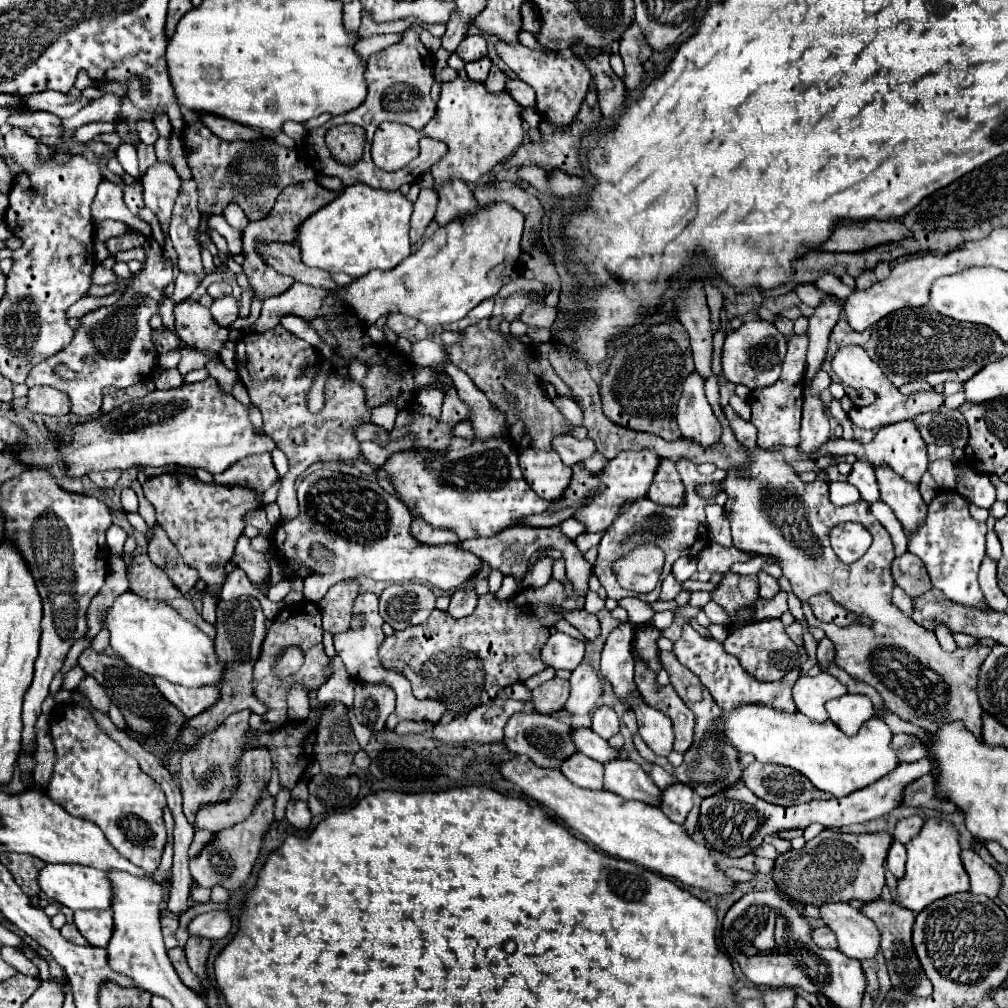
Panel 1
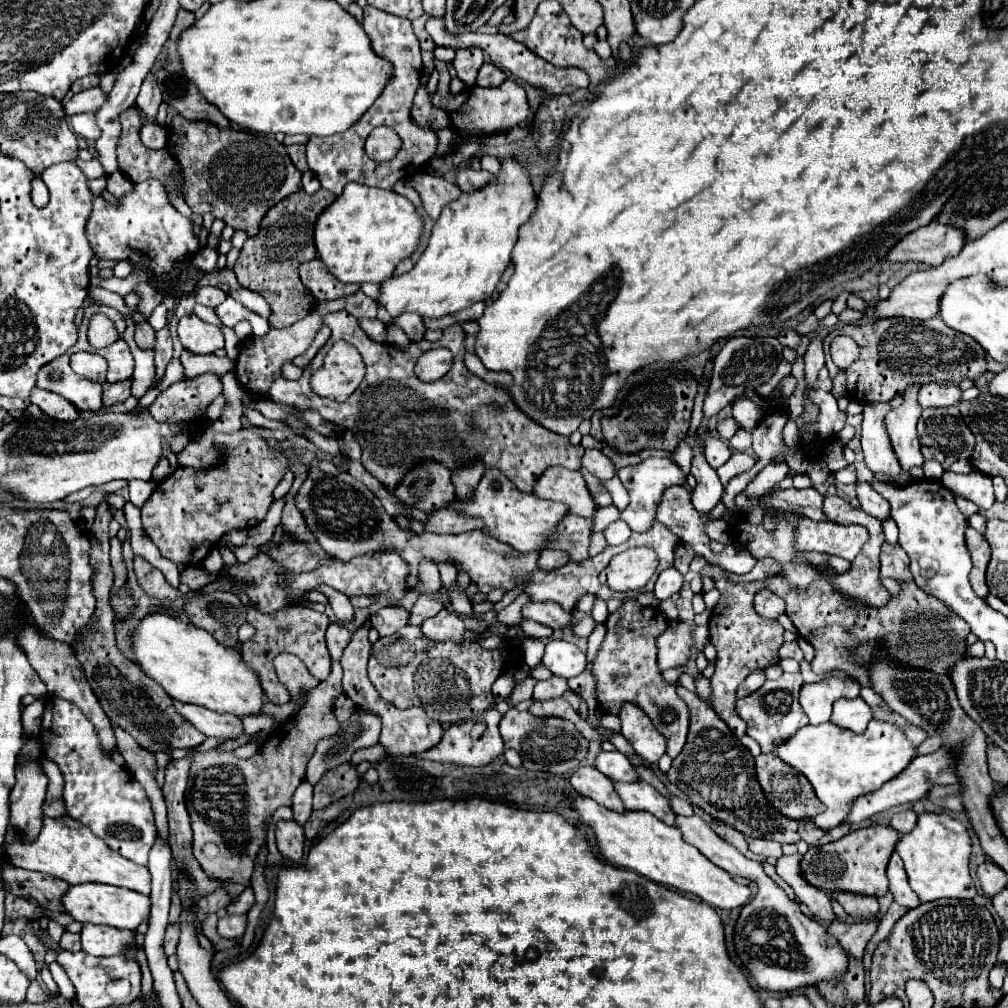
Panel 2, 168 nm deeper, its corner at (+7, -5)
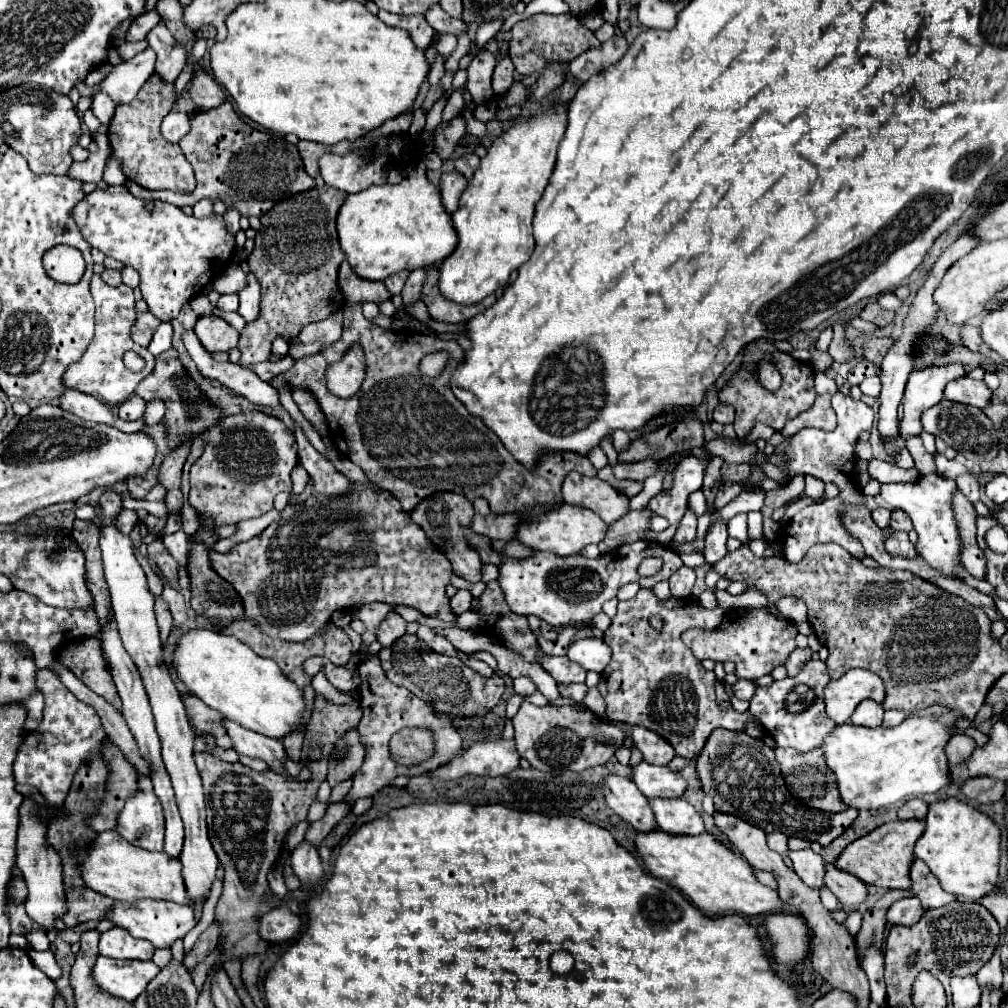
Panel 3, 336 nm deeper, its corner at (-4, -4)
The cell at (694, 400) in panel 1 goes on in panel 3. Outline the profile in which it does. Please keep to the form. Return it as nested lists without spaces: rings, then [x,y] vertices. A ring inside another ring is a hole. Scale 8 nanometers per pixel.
[[[716,520],[708,528],[706,548],[704,548],[704,556],[710,566],[726,556],[726,540],[728,540],[728,524],[724,520]]]

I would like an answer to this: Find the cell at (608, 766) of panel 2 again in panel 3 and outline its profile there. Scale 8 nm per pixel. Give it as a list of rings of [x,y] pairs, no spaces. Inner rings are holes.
[[[640,762],[638,766],[632,766],[630,770],[632,770],[632,782],[648,798],[656,798],[656,796],[678,798],[686,790],[686,780],[674,774],[666,766]]]

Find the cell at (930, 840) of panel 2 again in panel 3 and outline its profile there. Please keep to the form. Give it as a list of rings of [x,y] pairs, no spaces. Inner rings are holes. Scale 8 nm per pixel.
[[[956,798],[940,800],[930,804],[926,830],[916,842],[914,854],[926,862],[946,892],[956,894],[958,898],[980,900],[998,882],[1000,830],[988,816],[974,810],[966,802]]]

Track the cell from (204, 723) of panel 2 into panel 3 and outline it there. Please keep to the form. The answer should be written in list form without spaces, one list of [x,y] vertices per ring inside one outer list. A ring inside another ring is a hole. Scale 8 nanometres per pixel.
[[[222,720],[222,726],[226,728],[226,732],[232,740],[232,748],[238,754],[262,758],[264,762],[268,762],[270,770],[274,770],[278,774],[286,774],[282,768],[282,760],[286,758],[286,752],[284,752],[284,746],[280,740],[256,734],[256,732],[246,730],[240,724],[230,722],[230,720]]]

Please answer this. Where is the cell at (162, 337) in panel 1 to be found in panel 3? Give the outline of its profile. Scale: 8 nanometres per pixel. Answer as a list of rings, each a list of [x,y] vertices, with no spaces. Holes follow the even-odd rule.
[[[144,312],[144,314],[138,314],[136,316],[136,322],[132,326],[132,338],[134,342],[138,342],[140,346],[148,346],[156,328],[158,328],[160,320],[156,316],[152,316],[150,312]]]

